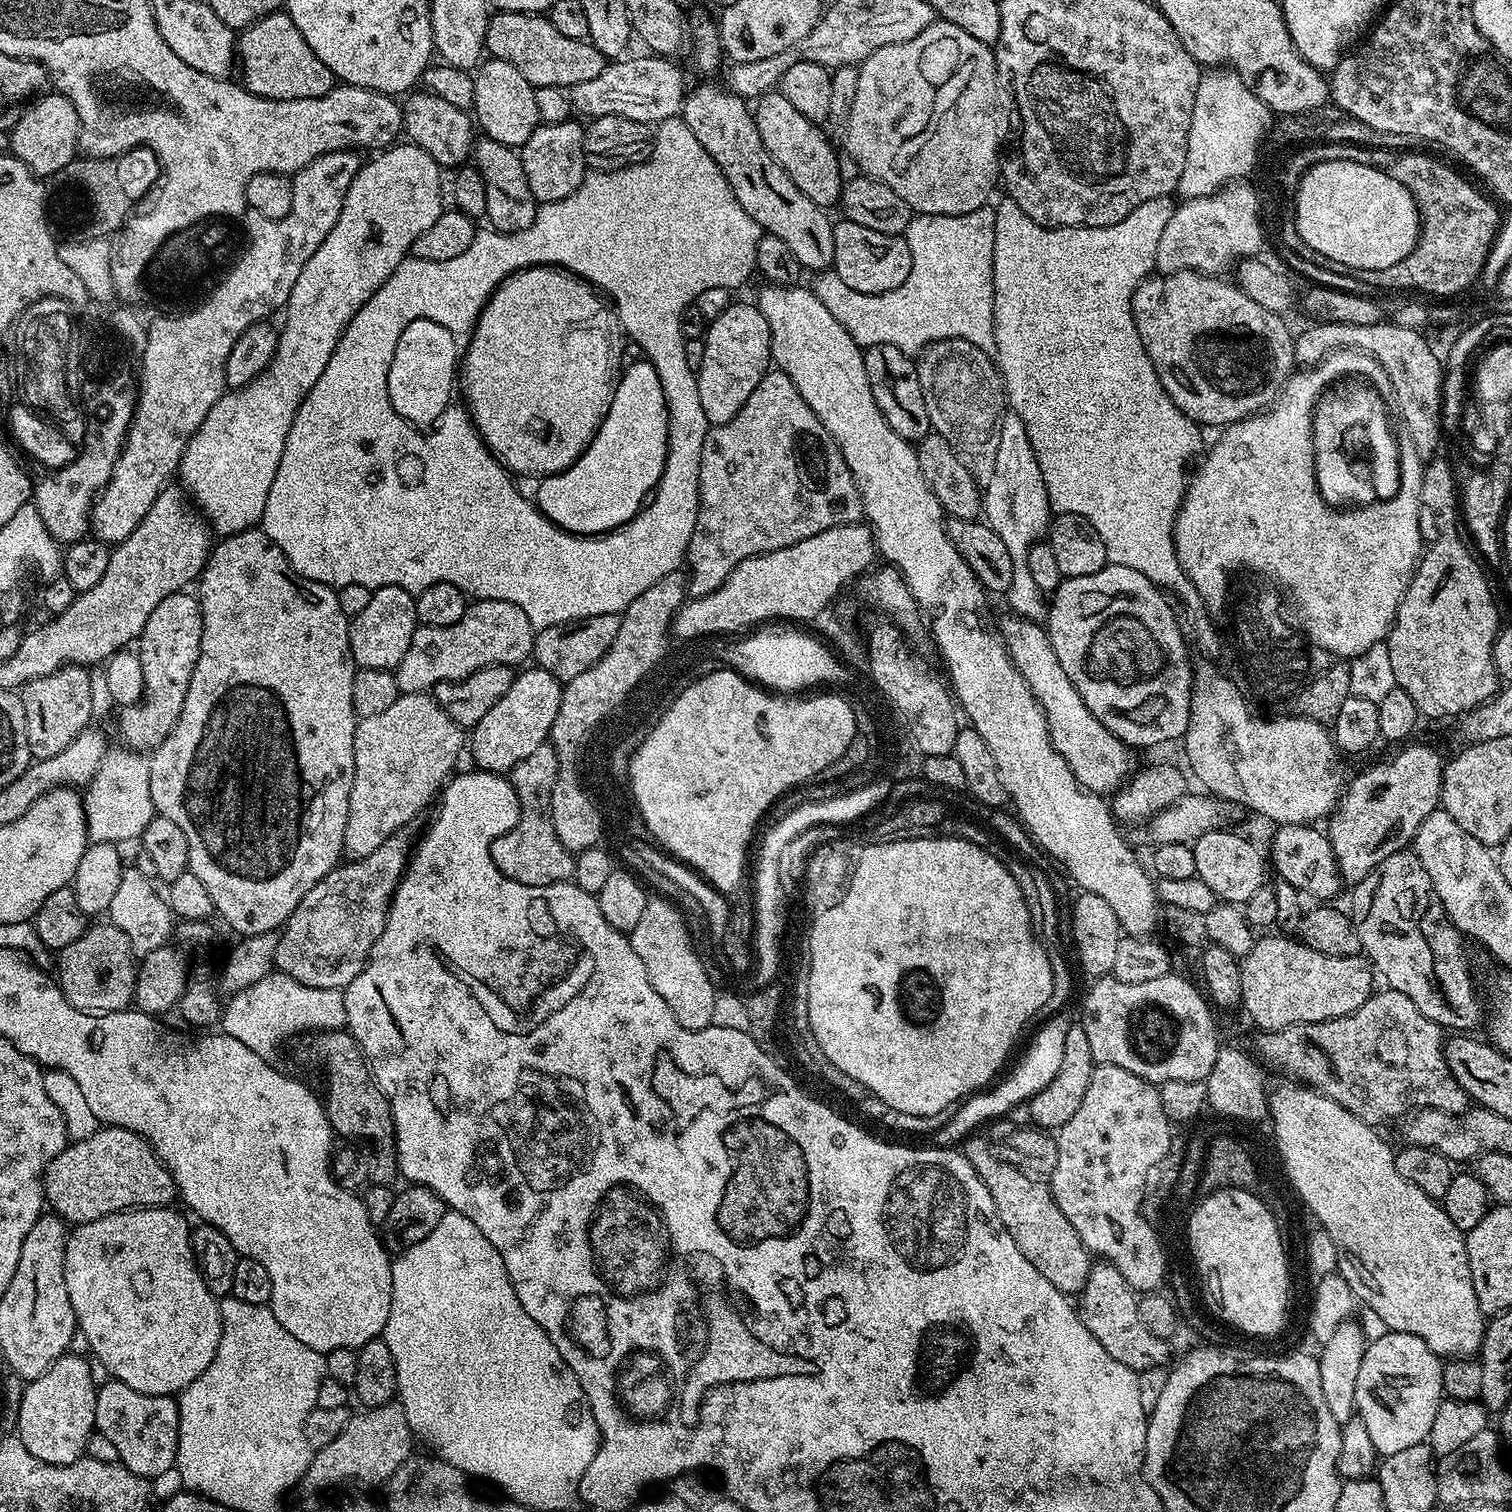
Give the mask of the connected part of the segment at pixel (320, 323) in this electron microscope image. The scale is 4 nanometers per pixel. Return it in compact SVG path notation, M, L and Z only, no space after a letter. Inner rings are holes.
M403 143L373 155L376 157L369 164L368 161L361 163L360 173L354 182L350 182L350 190L346 190L346 202L342 206L342 214L338 214L338 222L334 222L334 230L330 230L322 246L310 254L310 262L302 266L302 274L298 274L298 282L294 282L294 290L290 290L286 305L288 321L284 329L279 329L276 353L268 363L268 369L246 386L225 391L220 400L210 406L210 414L202 418L202 426L198 426L182 454L178 480L184 483L183 491L204 519L214 525L215 531L220 531L221 537L233 536L260 524L266 510L266 498L270 498L270 486L274 486L274 474L278 474L278 462L282 462L286 434L290 434L298 406L302 406L314 382L322 378L322 370L326 370L326 362L330 362L332 351L338 346L354 314L362 310L365 302L411 253L414 238L418 238L422 230L434 226L441 212L445 211L446 192L440 189L440 165L418 145Z

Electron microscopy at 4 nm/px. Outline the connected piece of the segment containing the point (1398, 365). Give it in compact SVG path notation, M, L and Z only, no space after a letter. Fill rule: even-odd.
M1316 322L1304 333L1295 337L1296 354L1299 363L1311 366L1329 352L1339 348L1357 348L1360 352L1368 352L1386 370L1390 382L1394 386L1396 401L1400 407L1402 418L1406 422L1406 430L1410 434L1410 442L1418 450L1422 458L1437 455L1442 437L1441 427L1441 388L1444 385L1445 369L1441 357L1437 353L1431 339L1424 337L1423 331L1407 329L1391 322L1381 322L1370 326L1354 326L1342 322Z

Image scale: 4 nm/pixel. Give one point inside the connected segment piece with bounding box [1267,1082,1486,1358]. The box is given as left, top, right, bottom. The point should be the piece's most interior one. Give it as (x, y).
(1396, 1248)

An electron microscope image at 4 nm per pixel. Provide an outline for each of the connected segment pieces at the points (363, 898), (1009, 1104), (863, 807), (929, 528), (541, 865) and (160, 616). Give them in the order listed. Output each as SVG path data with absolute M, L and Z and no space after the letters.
M408 830L396 832L374 854L366 854L359 858L349 859L333 868L302 902L294 910L294 914L288 919L282 931L279 933L280 941L276 947L275 971L284 972L290 978L302 982L302 986L314 986L315 988L347 988L354 978L365 966L372 956L374 946L382 934L382 930L388 921L388 910L392 906L392 896L400 884L400 879L408 870L408 862L414 851L414 836Z
M1061 1010L1039 1025L1040 1029L1037 1030L1032 1045L1025 1050L1024 1057L1016 1064L1016 1069L1004 1081L1001 1079L991 1090L973 1095L961 1103L960 1109L950 1119L950 1122L946 1122L941 1129L935 1132L934 1140L937 1145L959 1145L961 1141L971 1137L979 1129L976 1127L983 1120L992 1120L995 1116L1006 1115L1015 1104L1023 1105L1031 1100L1034 1094L1038 1094L1038 1090L1050 1086L1050 1078L1054 1078L1054 1074L1058 1074L1058 1066L1062 1066L1062 1054L1064 1053L1062 1045L1066 1043L1066 1030L1070 1030L1070 1026L1074 1023L1073 1017L1068 1017L1066 1013L1067 1011Z
M886 783L876 784L873 788L860 788L846 795L826 799L825 801L816 801L804 803L798 808L786 814L782 820L771 823L768 832L765 834L758 852L756 870L754 872L754 886L752 885L752 919L754 918L754 938L752 937L752 952L754 958L762 960L776 960L776 948L778 948L778 936L774 936L780 930L780 922L787 919L784 911L784 901L786 896L781 888L779 880L780 856L800 833L816 827L825 825L843 825L844 822L850 822L862 817L878 804L884 804L887 801L892 787Z
M768 284L760 292L758 307L770 326L772 364L779 371L785 372L790 378L790 382L794 382L794 386L798 386L798 394L802 394L806 406L810 406L810 410L814 410L818 422L822 422L822 426L826 426L826 430L834 438L834 442L838 442L838 450L842 450L842 458L846 458L846 466L852 471L852 477L860 491L860 500L864 503L864 516L873 534L876 535L876 547L879 555L883 559L885 556L888 559L885 561L891 567L900 570L900 574L904 577L906 586L910 590L912 599L916 601L921 609L925 608L932 615L932 640L936 643L937 650L940 651L940 660L944 663L945 670L948 671L946 680L950 685L951 691L954 693L955 703L962 709L963 715L964 712L968 715L967 723L971 727L976 728L978 734L982 734L982 738L986 738L986 746L990 746L990 754L994 754L994 762L998 762L998 774L1002 778L1004 788L1008 792L1011 803L1016 803L1017 814L1024 819L1024 824L1032 831L1033 838L1054 859L1061 860L1064 863L1064 868L1072 875L1073 882L1078 886L1077 889L1093 892L1094 894L1098 894L1098 898L1106 898L1106 902L1110 902L1110 907L1114 909L1114 914L1118 914L1118 922L1121 929L1127 935L1143 938L1151 937L1156 924L1158 928L1158 921L1162 916L1162 905L1156 897L1156 885L1153 877L1150 875L1149 869L1145 865L1145 869L1140 865L1139 858L1132 853L1131 846L1124 841L1124 836L1120 833L1121 825L1118 823L1116 816L1113 815L1111 807L1106 803L1105 797L1095 792L1090 792L1081 786L1074 778L1070 766L1062 758L1062 754L1056 752L1056 748L1052 744L1052 735L1048 732L1048 719L1044 716L1044 711L1041 710L1039 702L1036 701L1036 695L1030 690L1030 686L1024 680L1024 676L1014 666L1014 662L1008 653L1008 647L1004 645L1003 635L999 631L991 632L990 629L984 628L979 614L976 613L982 611L984 608L984 599L986 599L984 587L978 582L974 570L970 570L970 566L966 566L962 554L958 554L958 550L954 550L954 546L946 534L946 513L944 507L938 502L938 498L934 498L934 494L930 490L930 486L918 466L915 447L898 434L894 434L894 430L890 430L890 422L886 422L886 418L882 418L882 410L878 410L878 402L874 402L874 394L870 390L870 378L866 378L866 362L864 361L864 353L860 345L854 342L854 338L850 338L846 326L842 326L842 322L838 322L838 318L834 318L834 314L830 314L830 310L826 310L826 306L822 306L822 302L817 298L815 291L811 287L804 287L793 286L783 288L777 284Z
M548 742L538 746L538 750L533 750L512 768L510 779L518 794L520 821L492 843L490 854L494 866L514 882L522 882L526 886L550 886L572 880L575 855L558 842L558 834L554 834L552 825L552 791L557 778L558 754Z
M181 590L162 598L154 606L154 614L146 618L146 626L138 638L138 655L144 675L144 695L137 704L121 707L120 724L124 732L140 750L155 750L169 736L182 714L186 690L198 662L202 646L202 618L200 601Z

